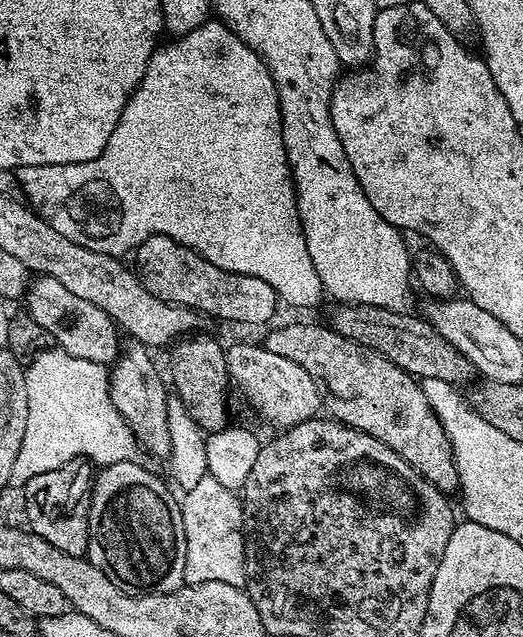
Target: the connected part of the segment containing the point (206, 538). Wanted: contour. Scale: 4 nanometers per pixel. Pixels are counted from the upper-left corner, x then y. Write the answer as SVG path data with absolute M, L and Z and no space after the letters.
M204 476L197 486L184 492L180 499L184 521L184 584L204 585L208 581L224 581L224 585L246 586L246 540L242 529L242 500L216 477Z

